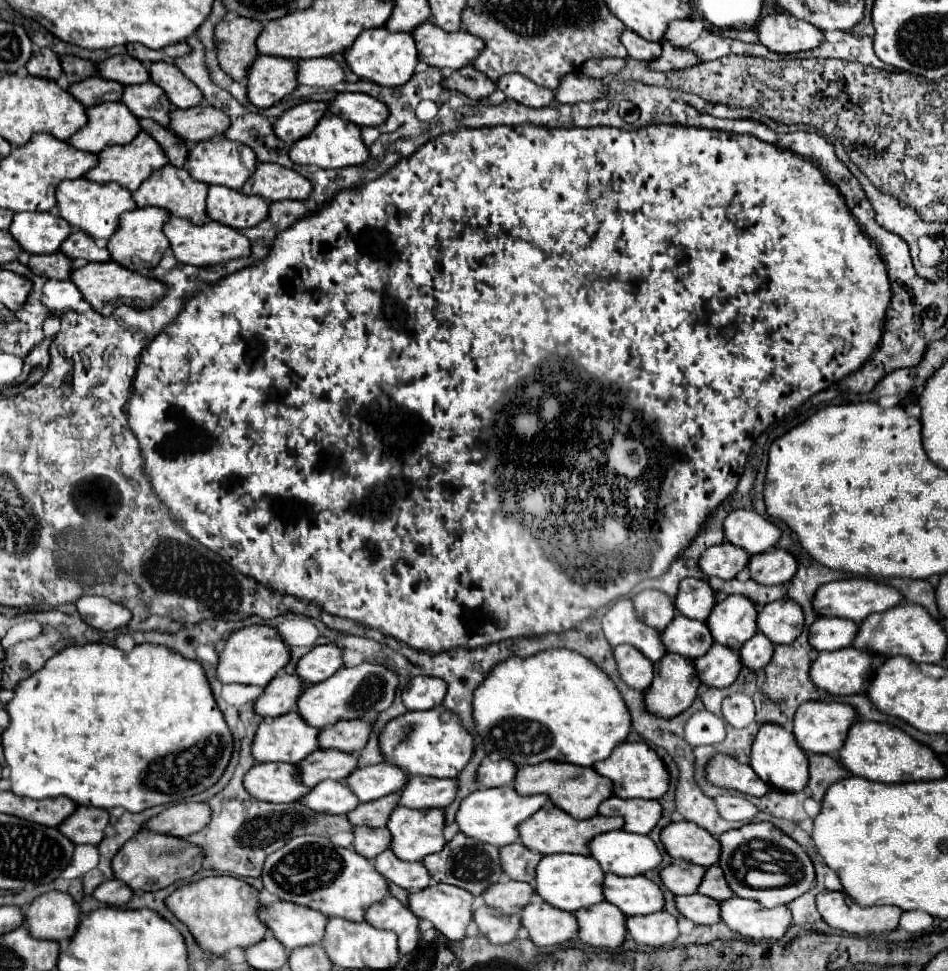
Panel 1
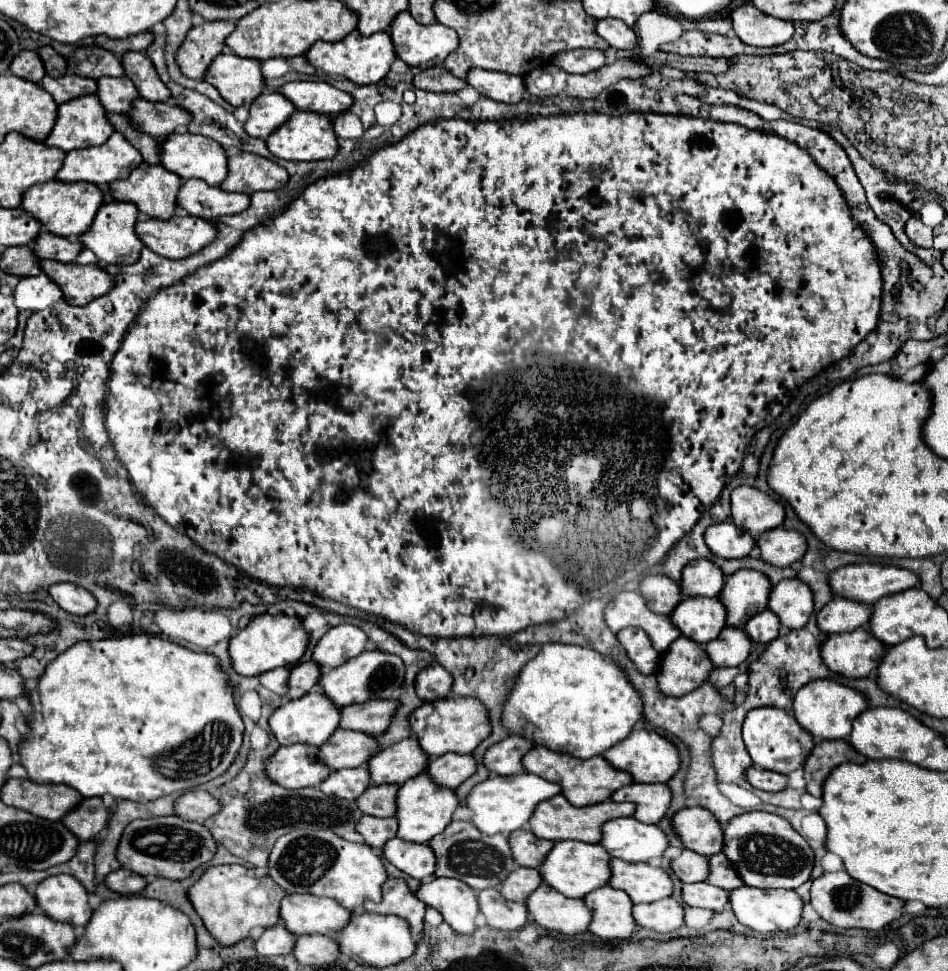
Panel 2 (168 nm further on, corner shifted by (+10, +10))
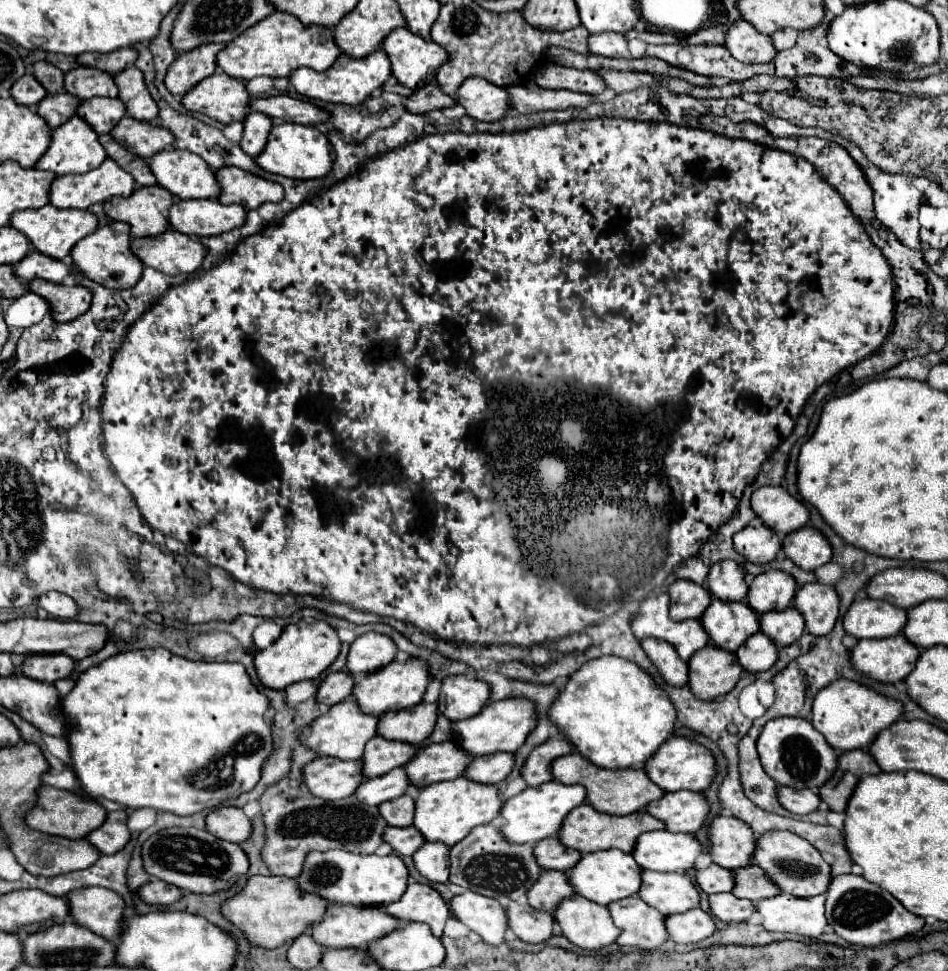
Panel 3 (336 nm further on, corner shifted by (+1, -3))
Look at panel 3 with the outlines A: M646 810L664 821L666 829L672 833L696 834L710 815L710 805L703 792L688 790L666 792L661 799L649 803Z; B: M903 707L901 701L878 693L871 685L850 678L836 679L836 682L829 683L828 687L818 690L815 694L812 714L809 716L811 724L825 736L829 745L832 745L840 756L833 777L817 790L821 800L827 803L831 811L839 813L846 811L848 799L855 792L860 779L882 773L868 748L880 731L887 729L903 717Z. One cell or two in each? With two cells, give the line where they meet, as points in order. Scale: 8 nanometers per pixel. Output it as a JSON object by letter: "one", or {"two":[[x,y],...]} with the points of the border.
{"A":"one","B":{"two":[[867,750],[856,748],[846,750],[839,755]]}}

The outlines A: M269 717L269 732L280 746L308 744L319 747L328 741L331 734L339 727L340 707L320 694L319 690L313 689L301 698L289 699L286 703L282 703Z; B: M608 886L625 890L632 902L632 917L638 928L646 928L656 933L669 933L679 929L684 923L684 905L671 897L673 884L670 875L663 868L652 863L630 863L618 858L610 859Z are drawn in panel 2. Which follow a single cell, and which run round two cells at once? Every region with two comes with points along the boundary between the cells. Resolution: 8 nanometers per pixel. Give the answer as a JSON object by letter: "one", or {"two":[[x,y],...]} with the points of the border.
{"A":"one","B":{"two":[[670,897],[662,897],[655,901],[640,902],[633,905]]}}

